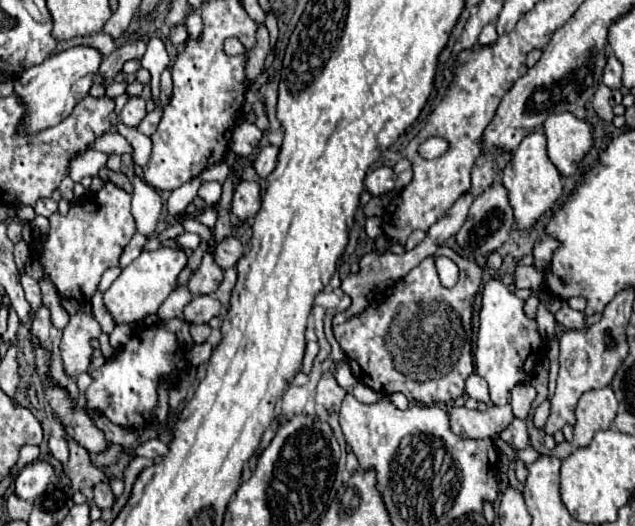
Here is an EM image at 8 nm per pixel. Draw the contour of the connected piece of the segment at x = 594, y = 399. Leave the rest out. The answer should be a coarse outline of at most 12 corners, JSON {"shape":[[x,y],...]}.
{"shape":[[611,388],[585,392],[575,410],[573,446],[611,428],[617,398]]}

